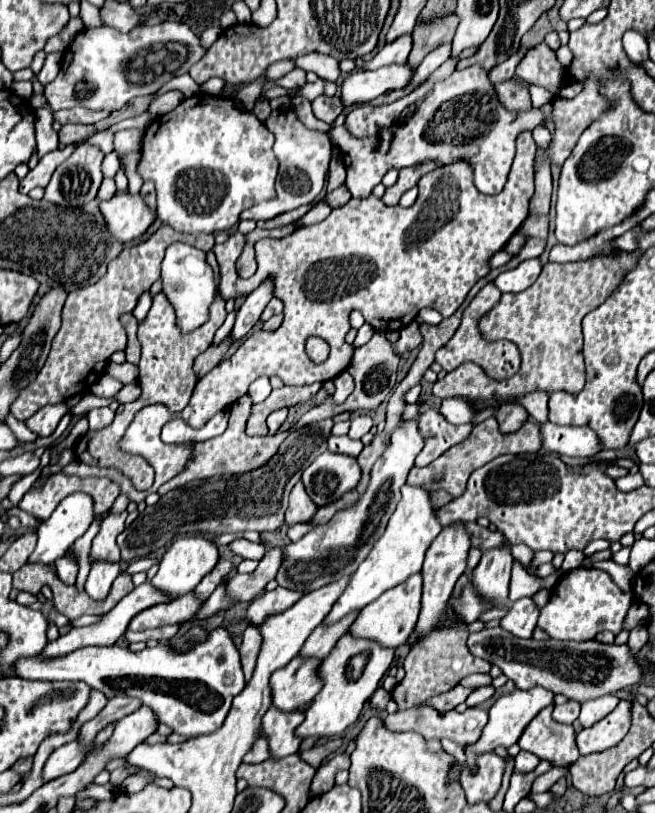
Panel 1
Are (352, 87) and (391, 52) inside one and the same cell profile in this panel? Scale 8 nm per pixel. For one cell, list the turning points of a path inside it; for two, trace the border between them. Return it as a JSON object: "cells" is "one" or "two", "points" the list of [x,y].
{"cells":"two","points":[[356,69],[369,71],[379,69],[380,67],[388,66],[389,64],[400,64],[403,62],[407,62]]}

